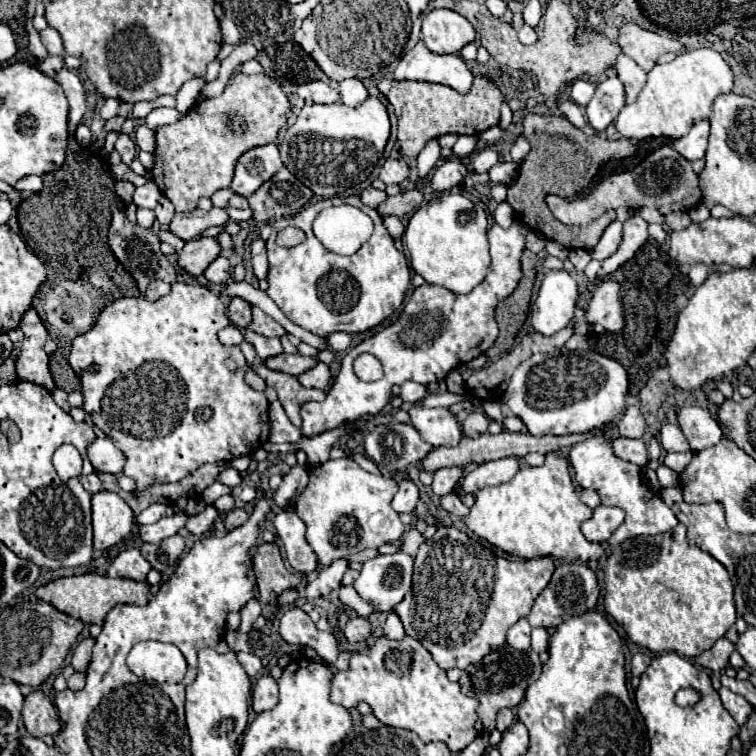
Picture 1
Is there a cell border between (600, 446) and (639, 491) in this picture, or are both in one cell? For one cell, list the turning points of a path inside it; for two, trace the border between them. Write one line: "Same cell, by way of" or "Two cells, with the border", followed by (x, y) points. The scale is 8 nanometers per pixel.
Same cell, by way of (632, 492)

